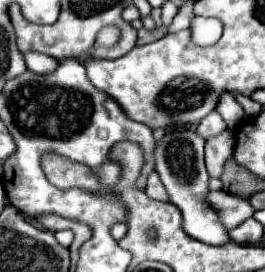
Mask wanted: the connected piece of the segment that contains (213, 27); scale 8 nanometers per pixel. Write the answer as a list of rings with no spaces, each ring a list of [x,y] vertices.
[[[194,17],[190,23],[190,35],[192,35],[192,41],[200,47],[214,45],[222,37],[222,23],[218,19]]]

